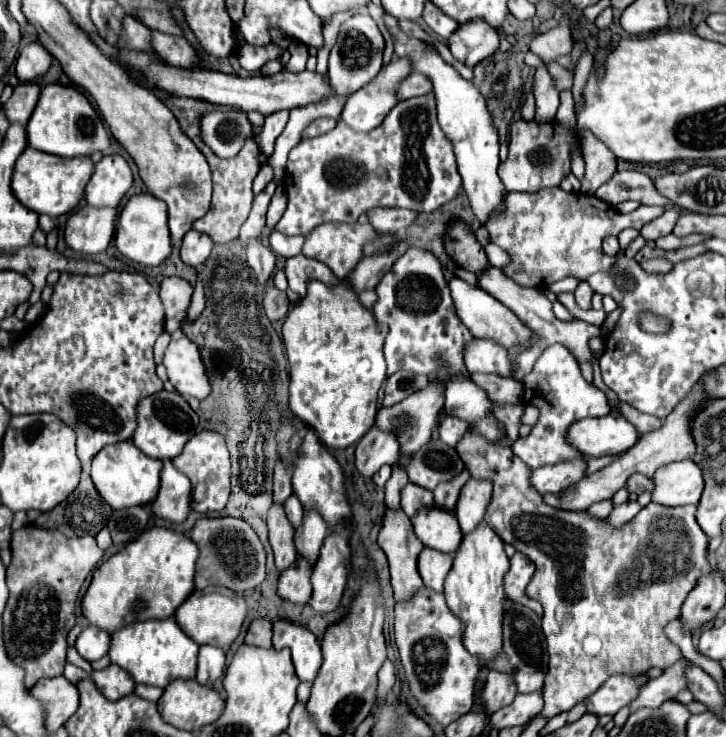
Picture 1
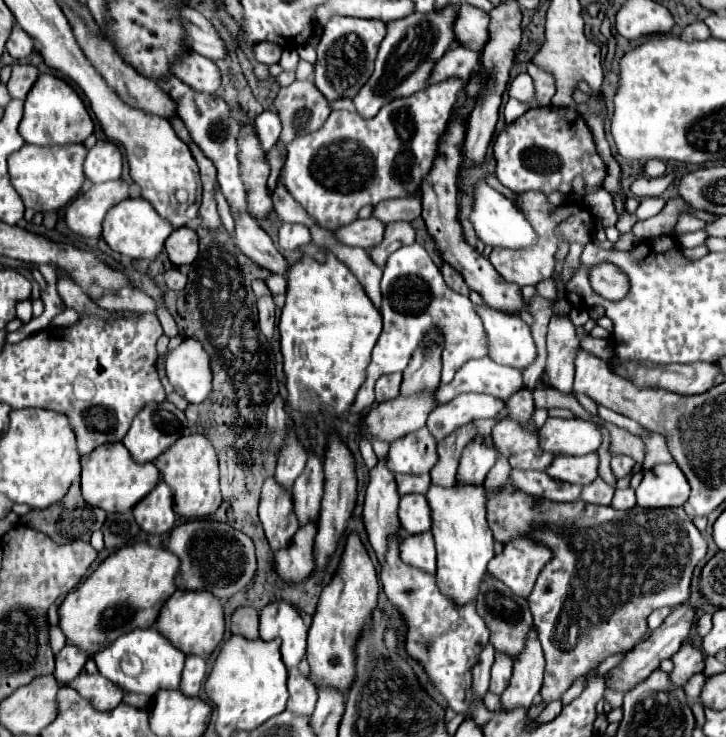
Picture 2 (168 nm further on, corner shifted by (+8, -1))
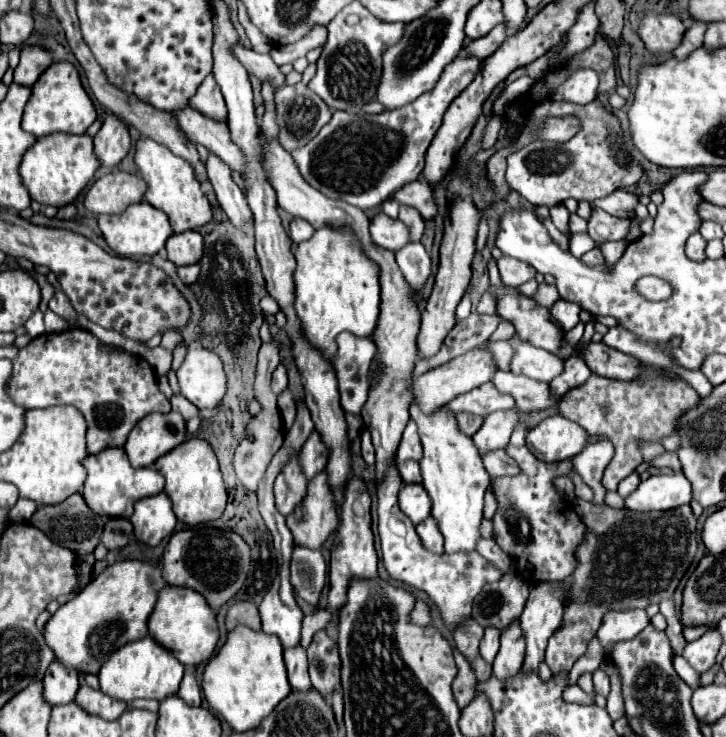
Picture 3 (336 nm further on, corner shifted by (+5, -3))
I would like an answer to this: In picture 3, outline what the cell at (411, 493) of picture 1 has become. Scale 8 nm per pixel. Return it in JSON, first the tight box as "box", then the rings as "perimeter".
{"box":[398,460,422,486],"perimeter":[[[408,460],[404,464],[398,464],[398,472],[402,476],[402,486],[406,486],[406,484],[420,484],[422,482],[420,466],[414,460]]]}

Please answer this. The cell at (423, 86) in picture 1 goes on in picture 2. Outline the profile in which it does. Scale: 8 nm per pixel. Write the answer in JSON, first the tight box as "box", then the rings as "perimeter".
{"box":[429,46,481,84],"perimeter":[[[453,46],[435,64],[429,84],[437,84],[449,76],[459,76],[463,80],[469,80],[469,76],[473,74],[473,70],[479,68],[479,64],[481,64],[481,52],[463,46]]]}

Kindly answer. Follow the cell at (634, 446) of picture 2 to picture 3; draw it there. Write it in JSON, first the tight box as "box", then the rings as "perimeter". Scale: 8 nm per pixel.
{"box":[650,452,680,472],"perimeter":[[[664,452],[664,454],[660,454],[660,456],[656,456],[654,460],[650,460],[650,464],[652,466],[668,466],[668,468],[672,468],[674,472],[680,472],[680,462],[678,462],[678,456],[676,456],[676,452]]]}

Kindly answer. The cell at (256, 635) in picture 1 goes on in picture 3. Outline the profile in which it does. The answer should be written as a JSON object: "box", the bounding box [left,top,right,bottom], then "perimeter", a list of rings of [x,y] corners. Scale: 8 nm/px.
{"box":[226,602,260,630],"perimeter":[[[236,602],[230,606],[228,614],[226,614],[226,628],[234,630],[236,626],[248,626],[252,630],[260,630],[260,616],[258,616],[258,608],[252,602]]]}

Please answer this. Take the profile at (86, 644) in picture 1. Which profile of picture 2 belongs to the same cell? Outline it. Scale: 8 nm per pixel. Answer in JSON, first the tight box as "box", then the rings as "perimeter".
{"box":[53,646,87,686],"perimeter":[[[65,646],[57,658],[55,658],[55,672],[53,678],[57,680],[59,686],[69,684],[73,678],[77,678],[77,674],[81,674],[83,666],[87,662],[87,654],[83,654],[81,650],[77,650],[75,646]]]}

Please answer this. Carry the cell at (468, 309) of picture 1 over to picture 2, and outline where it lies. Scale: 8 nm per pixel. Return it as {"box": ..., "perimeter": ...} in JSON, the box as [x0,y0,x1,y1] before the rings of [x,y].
{"box":[475,306,537,370],"perimeter":[[[475,306],[489,338],[489,358],[497,364],[525,370],[537,358],[537,348],[529,326],[515,314],[505,314],[489,306]]]}

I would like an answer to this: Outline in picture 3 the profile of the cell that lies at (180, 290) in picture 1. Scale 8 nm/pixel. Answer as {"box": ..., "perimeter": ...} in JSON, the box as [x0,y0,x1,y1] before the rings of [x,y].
{"box":[178,264,200,284],"perimeter":[[[198,264],[178,268],[178,276],[180,276],[180,280],[182,280],[184,284],[192,284],[192,282],[196,282],[198,274],[200,274],[200,266],[198,266]]]}

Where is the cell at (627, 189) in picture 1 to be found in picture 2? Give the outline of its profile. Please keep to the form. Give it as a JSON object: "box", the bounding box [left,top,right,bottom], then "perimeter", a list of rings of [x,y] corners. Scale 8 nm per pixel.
{"box":[677,214,705,234],"perimeter":[[[683,214],[679,217],[677,222],[677,234],[685,234],[685,232],[695,232],[695,230],[701,230],[705,224],[703,220],[697,220],[697,218],[691,218],[689,214]]]}

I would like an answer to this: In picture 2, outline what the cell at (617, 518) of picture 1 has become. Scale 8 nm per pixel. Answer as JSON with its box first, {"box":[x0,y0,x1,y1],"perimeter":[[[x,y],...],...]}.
{"box":[613,486,635,510],"perimeter":[[[631,486],[623,488],[623,490],[615,490],[615,496],[613,496],[613,508],[617,510],[629,510],[635,506],[635,490]]]}

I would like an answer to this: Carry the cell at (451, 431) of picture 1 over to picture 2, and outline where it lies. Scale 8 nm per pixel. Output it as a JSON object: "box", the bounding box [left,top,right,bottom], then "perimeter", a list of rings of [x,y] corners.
{"box":[427,394,505,442],"perimeter":[[[459,394],[445,406],[437,406],[429,418],[427,428],[439,442],[451,434],[457,426],[463,426],[477,418],[495,418],[505,408],[505,402],[487,394]]]}

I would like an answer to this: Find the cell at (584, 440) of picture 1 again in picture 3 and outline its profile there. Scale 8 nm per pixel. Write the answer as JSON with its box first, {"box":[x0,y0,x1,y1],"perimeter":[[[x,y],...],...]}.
{"box":[526,414,590,462],"perimeter":[[[556,414],[528,432],[526,446],[532,448],[540,460],[560,462],[580,454],[588,446],[588,438],[590,434],[580,424]]]}

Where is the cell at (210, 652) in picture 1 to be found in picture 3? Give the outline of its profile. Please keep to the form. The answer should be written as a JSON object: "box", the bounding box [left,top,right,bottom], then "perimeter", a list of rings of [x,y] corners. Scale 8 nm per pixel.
{"box":[178,666,202,706],"perimeter":[[[192,666],[186,668],[186,674],[184,674],[184,680],[182,680],[182,684],[180,684],[178,696],[180,696],[186,704],[200,706],[200,704],[202,704],[202,696],[200,696],[200,686],[198,686],[198,682],[196,682],[194,670],[196,670],[196,668],[192,668]]]}

